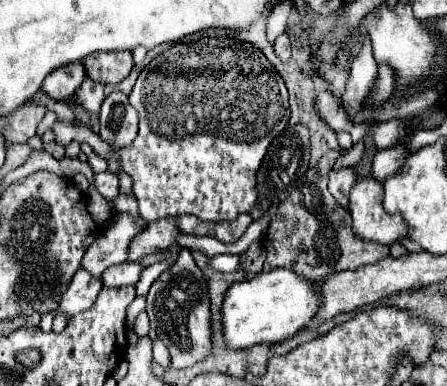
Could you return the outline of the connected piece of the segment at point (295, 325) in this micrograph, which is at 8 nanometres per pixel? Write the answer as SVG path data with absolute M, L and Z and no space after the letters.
M272 269L258 273L250 281L240 281L228 287L222 303L222 335L228 349L248 349L260 343L282 343L296 331L304 329L318 309L314 283L298 277L288 269Z

